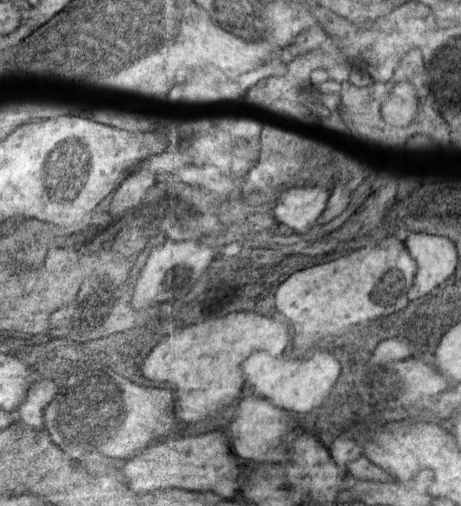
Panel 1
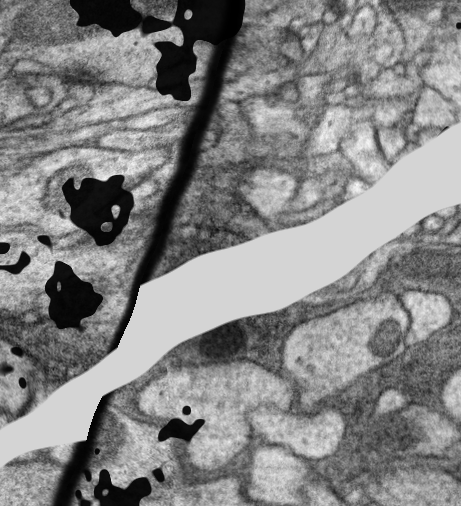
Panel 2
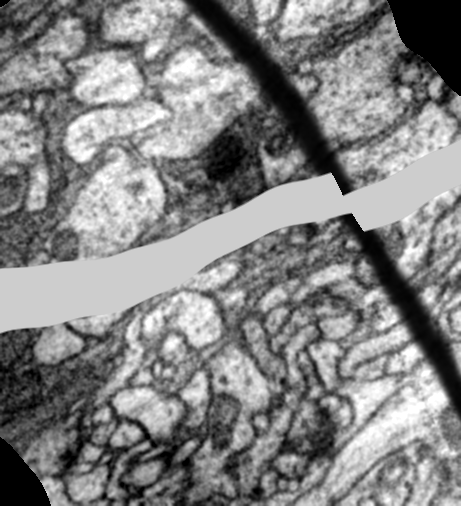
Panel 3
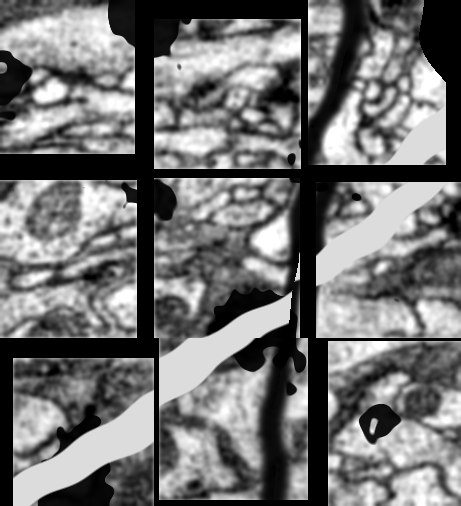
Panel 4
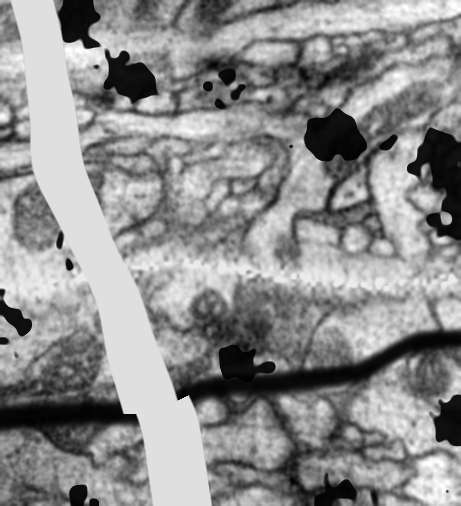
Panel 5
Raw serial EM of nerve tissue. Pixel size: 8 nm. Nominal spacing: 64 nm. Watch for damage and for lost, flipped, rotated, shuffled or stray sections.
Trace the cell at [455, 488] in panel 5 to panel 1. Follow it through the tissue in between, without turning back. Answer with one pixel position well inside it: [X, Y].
[412, 498]

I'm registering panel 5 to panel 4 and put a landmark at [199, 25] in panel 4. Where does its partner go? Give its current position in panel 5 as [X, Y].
[202, 6]

